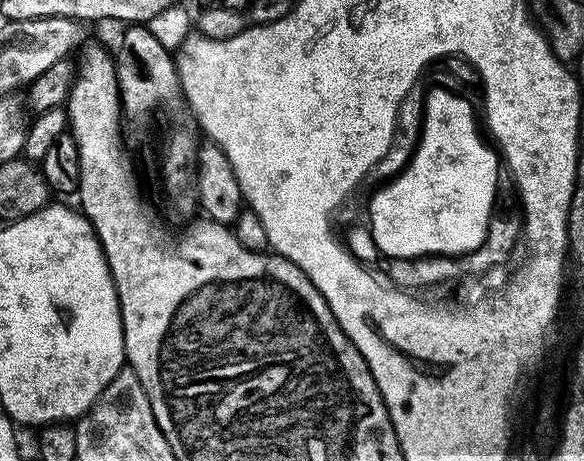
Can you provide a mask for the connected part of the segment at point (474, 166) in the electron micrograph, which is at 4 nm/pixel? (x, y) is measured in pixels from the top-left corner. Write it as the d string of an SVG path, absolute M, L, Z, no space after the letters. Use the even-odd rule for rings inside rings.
M428 106L428 114L440 114L440 122L427 122L424 125L424 146L416 153L412 162L412 170L396 182L396 186L388 186L380 198L376 198L376 206L372 206L372 222L376 222L376 242L397 258L400 254L424 254L424 250L472 250L480 238L484 238L484 230L480 226L482 220L488 219L488 202L492 202L492 182L496 182L496 158L476 142L476 133L472 130L472 114L468 114L468 106ZM416 214L428 214L428 223L424 226L424 235L416 234Z

